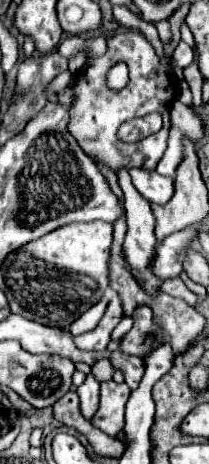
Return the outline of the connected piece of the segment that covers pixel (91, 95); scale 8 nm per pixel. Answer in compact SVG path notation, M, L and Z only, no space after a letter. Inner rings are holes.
M123 30L111 38L107 38L107 52L97 58L89 58L85 66L75 74L73 80L73 102L69 106L69 134L79 142L83 152L95 160L95 164L105 164L113 172L121 168L143 168L155 170L165 148L167 148L167 134L169 134L169 108L171 102L177 98L177 84L171 74L165 72L161 58L155 54L155 48L135 30ZM115 62L125 62L129 66L129 84L113 92L105 84L105 76ZM151 112L159 112L163 116L163 128L157 134L143 138L141 142L121 142L117 138L117 130L123 122L147 116Z

